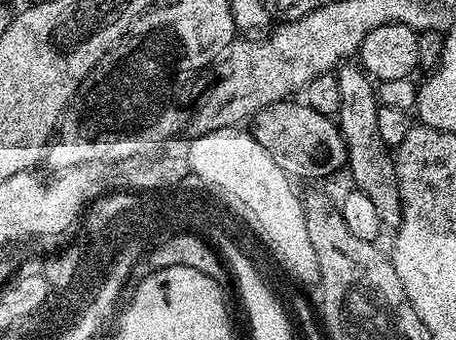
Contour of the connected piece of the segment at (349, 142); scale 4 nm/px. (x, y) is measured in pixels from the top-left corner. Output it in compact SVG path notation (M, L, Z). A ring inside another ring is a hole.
M341 66L335 72L338 89L342 93L342 105L338 116L340 133L344 137L344 145L348 149L347 170L352 170L355 186L370 197L374 209L378 209L378 217L382 221L399 220L402 215L400 190L396 180L396 165L393 152L388 151L384 139L380 136L381 108L376 101L374 83L359 66Z

